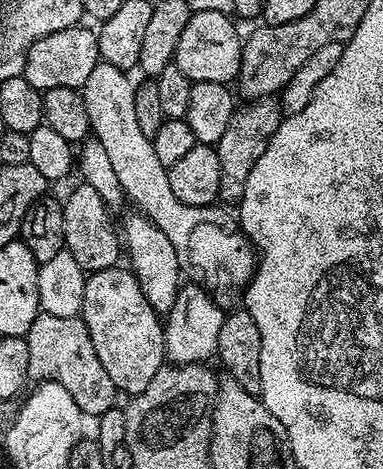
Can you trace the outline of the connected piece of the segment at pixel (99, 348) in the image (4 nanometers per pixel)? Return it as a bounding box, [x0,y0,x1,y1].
[80,265,166,395]

